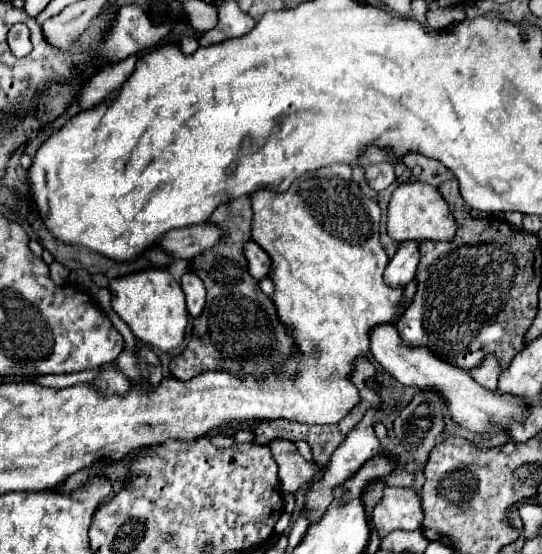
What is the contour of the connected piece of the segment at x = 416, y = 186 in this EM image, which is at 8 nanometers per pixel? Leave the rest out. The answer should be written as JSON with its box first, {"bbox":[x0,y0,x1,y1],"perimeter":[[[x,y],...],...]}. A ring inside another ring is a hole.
{"bbox":[388,182,458,242],"perimeter":[[[406,182],[400,184],[390,200],[388,206],[388,236],[392,240],[400,242],[424,242],[424,240],[436,240],[436,242],[450,242],[458,230],[458,224],[444,202],[438,188],[424,184],[424,182]]]}

